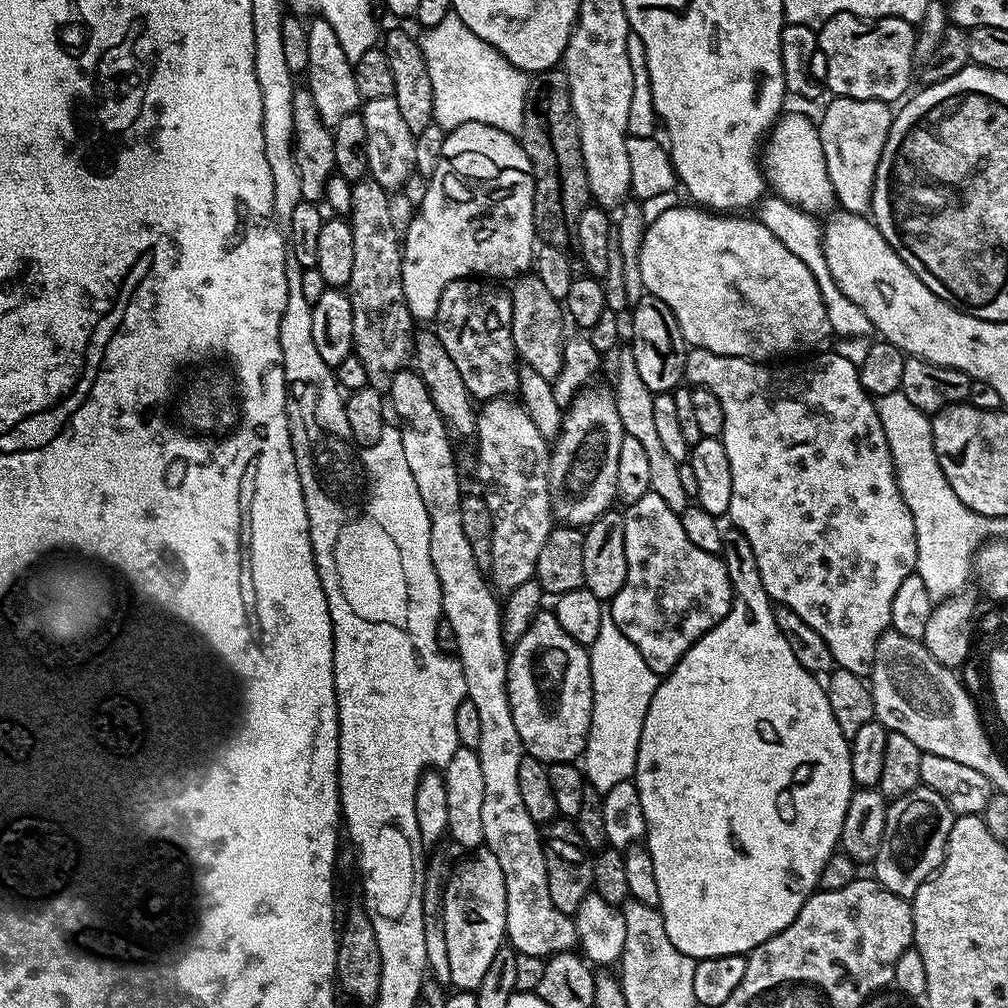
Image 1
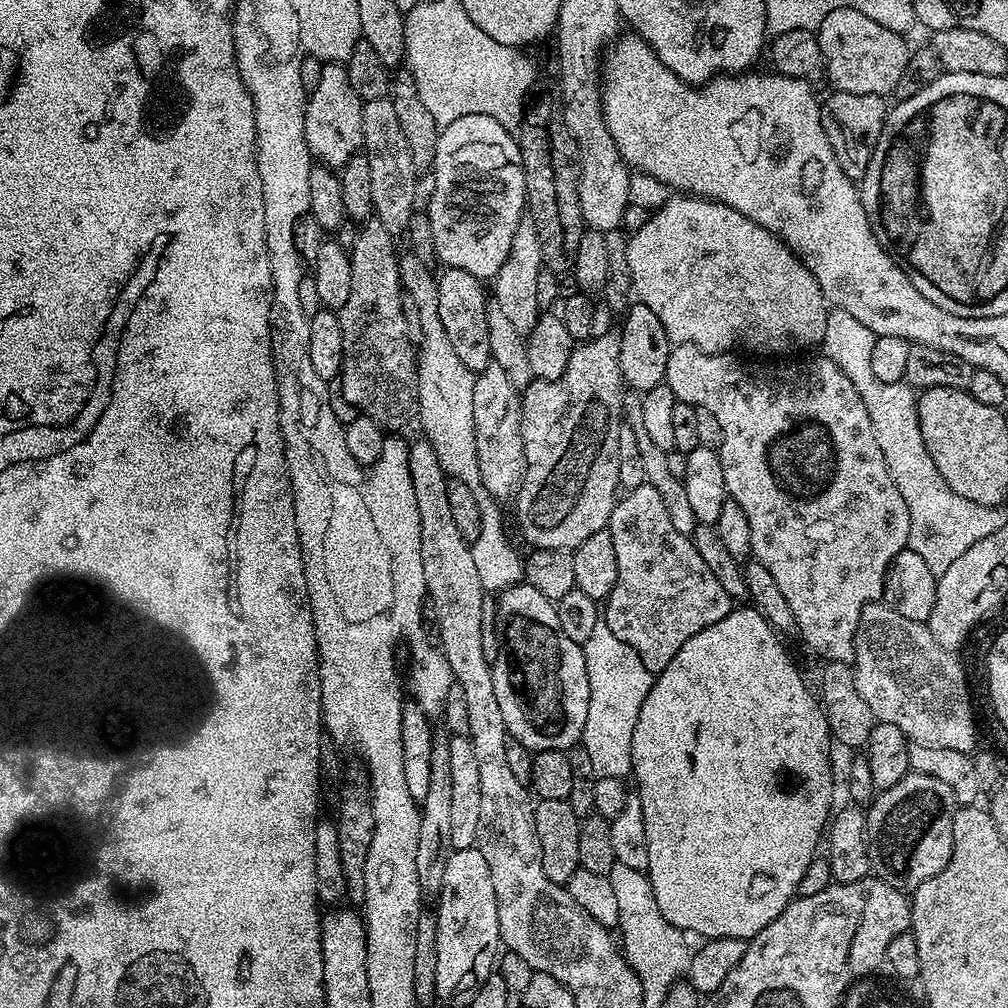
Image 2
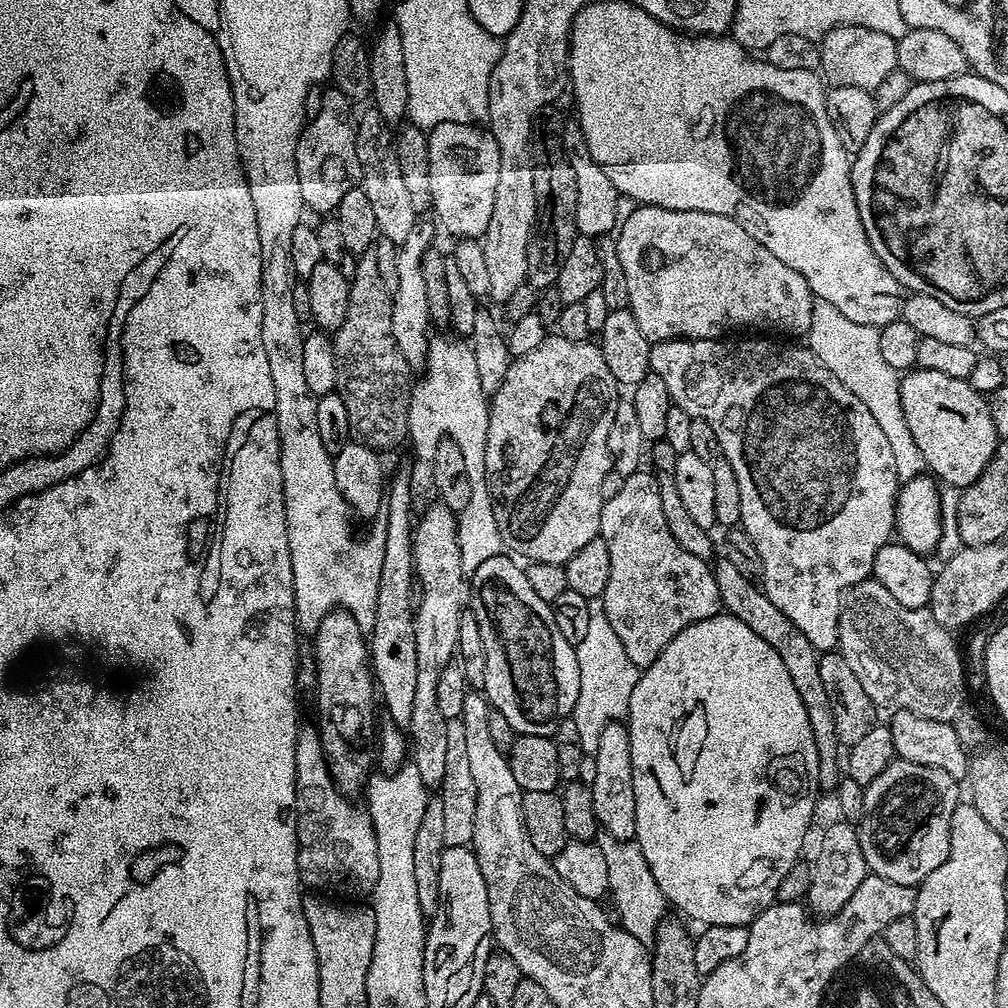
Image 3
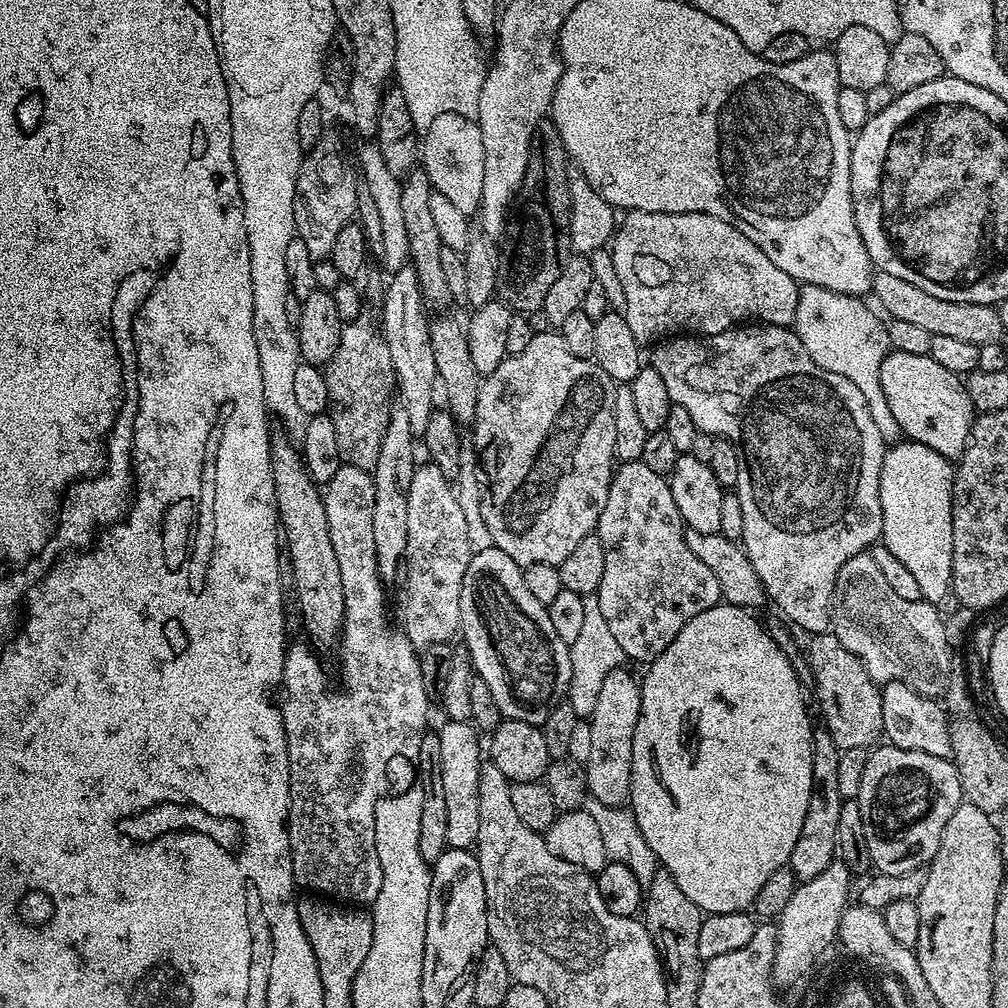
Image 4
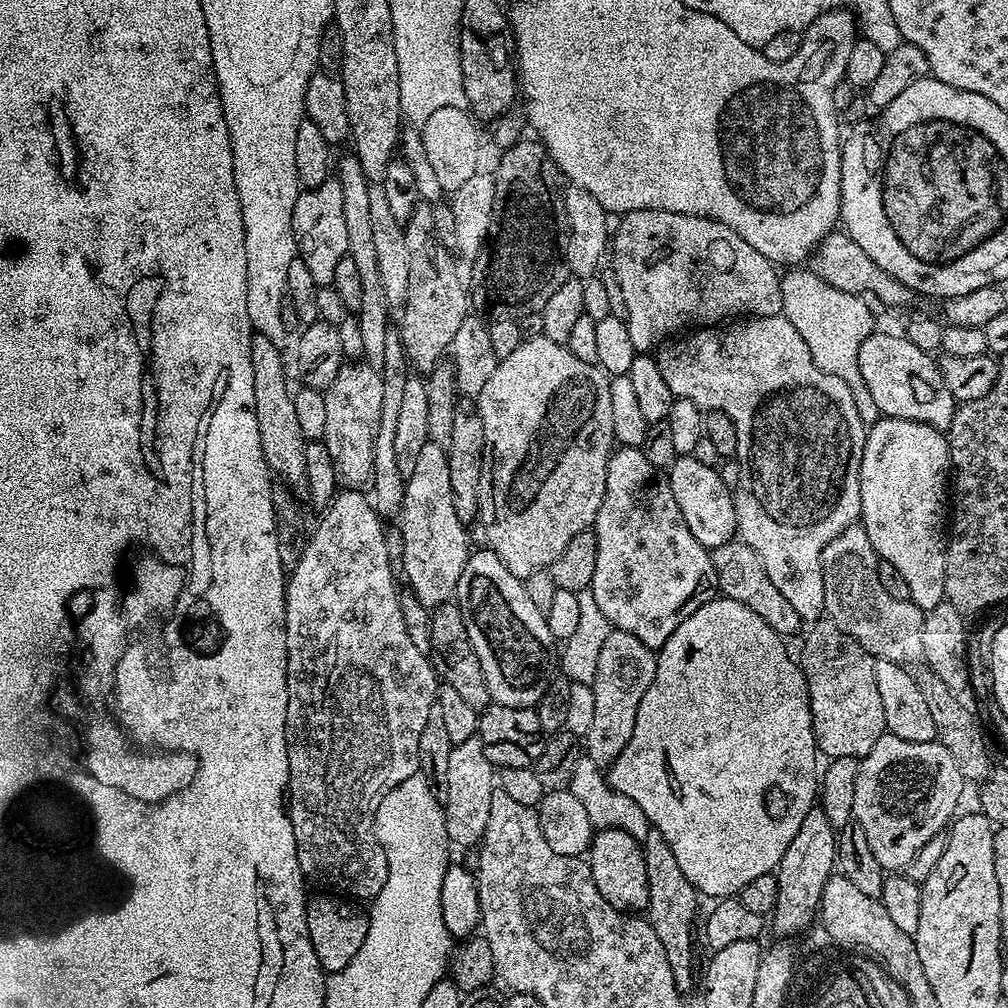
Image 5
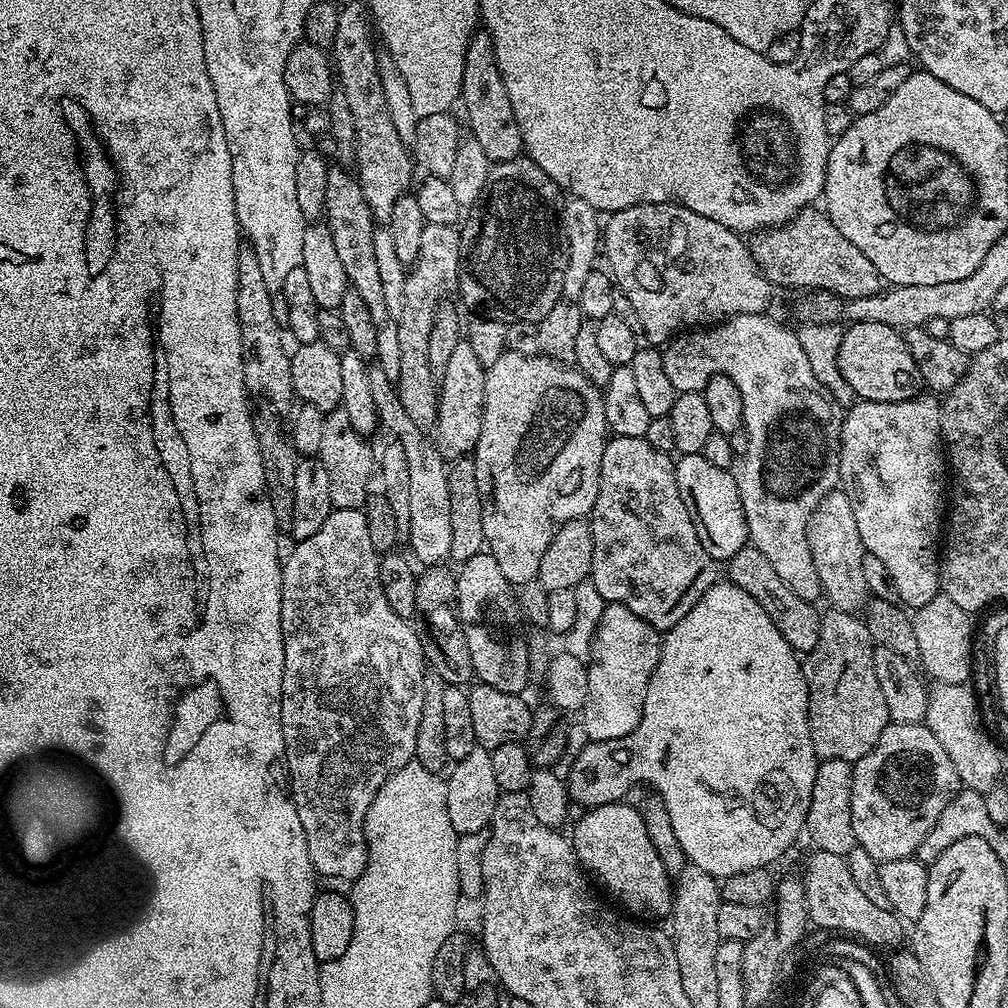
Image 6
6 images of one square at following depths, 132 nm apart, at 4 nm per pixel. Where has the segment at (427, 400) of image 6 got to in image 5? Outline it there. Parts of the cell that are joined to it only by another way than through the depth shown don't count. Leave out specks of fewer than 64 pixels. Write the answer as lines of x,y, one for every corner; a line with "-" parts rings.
431,203
417,204
414,214
403,221
403,226
410,261
410,290
402,305
401,312
404,313
400,316
398,331
409,365
417,373
427,374
437,368
443,356
445,359
454,342
454,334
469,316
470,292
460,281
460,272
456,269
457,257
436,237

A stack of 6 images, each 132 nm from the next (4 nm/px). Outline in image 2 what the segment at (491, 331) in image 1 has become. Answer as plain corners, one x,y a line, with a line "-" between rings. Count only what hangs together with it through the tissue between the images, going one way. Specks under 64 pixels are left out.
445,267
437,279
439,297
439,317
443,329
454,346
455,353
473,373
492,363
490,354
490,326
486,326
486,310
488,309
489,293
484,293
485,285
477,276
466,270

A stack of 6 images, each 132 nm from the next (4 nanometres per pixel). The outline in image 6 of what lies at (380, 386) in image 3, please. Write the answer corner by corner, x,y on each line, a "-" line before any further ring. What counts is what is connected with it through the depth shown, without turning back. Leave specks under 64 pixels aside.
344,407
331,409
323,421
322,446
318,453
330,474
330,502
333,508
363,509
370,495
368,483
374,480
374,448
367,444
366,436
350,422

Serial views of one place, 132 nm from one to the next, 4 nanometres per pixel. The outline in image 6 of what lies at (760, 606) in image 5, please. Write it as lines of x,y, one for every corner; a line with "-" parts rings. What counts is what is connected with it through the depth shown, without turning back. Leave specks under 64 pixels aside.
745,546
742,550
738,550
738,554
727,560
726,568
728,568
727,583
738,586
738,590
746,590
746,594
750,594
750,598
754,598
754,602
758,602
758,606
762,606
766,614
770,614
770,622
778,626
778,634
782,634
782,638
790,642
796,653
807,654
814,650
814,646
818,646
821,613
816,612
817,605
811,600
798,598
798,594
794,594
794,590
790,590
790,586
786,586
782,578
778,578
774,566
770,566
762,550

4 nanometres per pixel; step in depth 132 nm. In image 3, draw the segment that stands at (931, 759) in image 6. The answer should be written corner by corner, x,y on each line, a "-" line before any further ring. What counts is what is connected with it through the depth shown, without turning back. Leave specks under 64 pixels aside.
893,760
874,782
864,789
864,816
858,822
862,854
868,863
871,875
890,878
890,882
898,882
902,886
918,886
950,854
950,818
954,818
956,805
961,803
962,792
958,789
958,781
950,778
943,770
934,770
934,766
918,766
918,762

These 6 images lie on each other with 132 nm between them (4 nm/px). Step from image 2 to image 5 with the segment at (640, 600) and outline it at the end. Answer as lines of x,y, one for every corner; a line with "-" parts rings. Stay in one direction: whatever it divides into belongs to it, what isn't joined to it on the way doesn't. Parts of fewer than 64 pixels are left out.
620,446
613,451
606,470
606,494
596,515
594,531
598,542
598,563
594,565
590,591
615,631
634,634
638,642
659,650
666,638
670,638
670,634
674,634
674,630
678,630
678,626
686,622
698,606
717,599
711,551
690,534
690,526
686,526
678,502
674,502
667,475
652,465
643,448

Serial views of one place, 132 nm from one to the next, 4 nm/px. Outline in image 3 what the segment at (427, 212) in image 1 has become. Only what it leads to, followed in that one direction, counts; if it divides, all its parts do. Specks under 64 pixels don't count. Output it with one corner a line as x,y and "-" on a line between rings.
443,122
428,132
432,208
439,227
443,231
445,228
452,238
483,237
494,214
500,165
498,146
490,138
476,140
476,130
471,124

